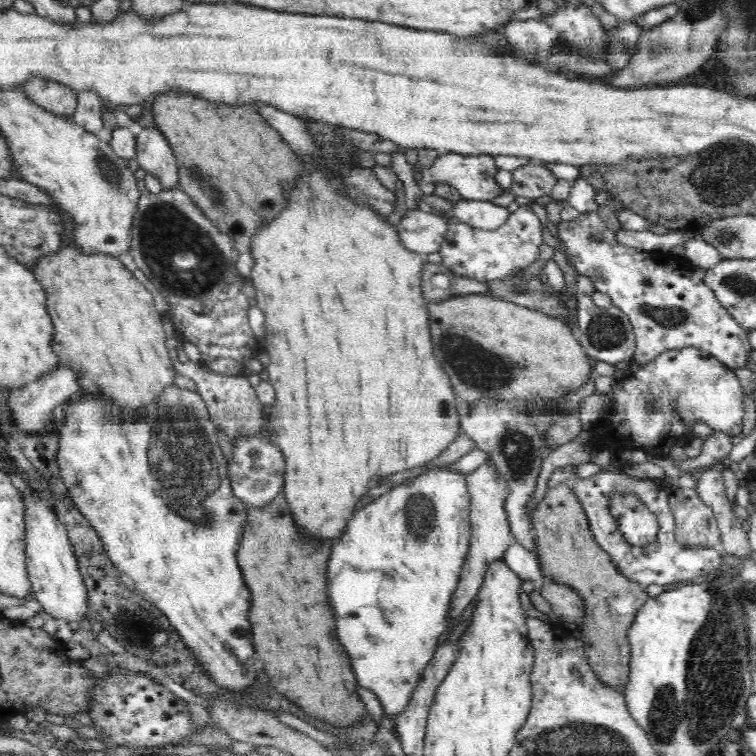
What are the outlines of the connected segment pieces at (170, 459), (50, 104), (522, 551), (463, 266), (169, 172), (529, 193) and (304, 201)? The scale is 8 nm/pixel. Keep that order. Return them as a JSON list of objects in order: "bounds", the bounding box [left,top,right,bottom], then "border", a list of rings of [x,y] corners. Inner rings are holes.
[{"bounds":[56,384,263,695],"border":[[[175,384],[166,385],[157,396],[157,401],[142,405],[137,408],[137,411],[132,407],[122,407],[116,402],[114,402],[114,406],[106,406],[104,402],[82,398],[78,402],[72,402],[66,408],[64,420],[66,420],[66,424],[64,424],[62,432],[57,432],[57,434],[62,434],[62,438],[59,438],[56,454],[61,482],[68,489],[68,494],[76,503],[78,510],[89,520],[91,527],[102,539],[108,558],[122,572],[123,578],[129,583],[130,588],[138,590],[148,602],[154,604],[158,610],[166,615],[170,625],[182,637],[182,643],[190,648],[196,661],[202,665],[203,673],[213,678],[216,686],[222,690],[234,692],[234,694],[250,695],[251,691],[255,689],[254,680],[258,678],[263,666],[256,659],[253,647],[253,630],[248,620],[249,590],[244,588],[244,577],[242,577],[236,556],[248,506],[233,495],[231,480],[228,480],[227,477],[227,461],[220,449],[216,435],[217,428],[210,420],[206,403],[200,393],[190,391],[187,388],[179,388]]]},{"bounds":[23,75,76,117],"border":[[[33,75],[24,82],[23,88],[32,101],[52,113],[72,117],[76,110],[76,93],[60,81]]]},{"bounds":[504,541,550,594],"border":[[[512,541],[504,552],[504,559],[508,560],[508,567],[521,580],[534,582],[534,591],[541,594],[542,587],[550,583],[548,578],[542,576],[536,556],[520,543]]]},{"bounds":[439,207,544,282],"border":[[[512,207],[504,224],[492,230],[472,228],[454,216],[447,222],[448,232],[439,250],[442,263],[454,274],[478,282],[500,281],[501,278],[510,276],[514,270],[535,263],[540,254],[540,246],[544,244],[542,222],[530,207]]]},{"bounds":[135,127,179,188],"border":[[[142,127],[135,137],[135,159],[142,170],[157,176],[163,188],[179,188],[178,164],[173,156],[173,150],[165,142],[160,130],[156,127]]]},{"bounds":[510,162,557,200],"border":[[[533,162],[513,171],[510,193],[515,197],[524,196],[529,200],[546,198],[551,195],[557,180],[557,177],[554,177],[544,165]]]},{"bounds":[249,162,462,540],"border":[[[308,162],[308,166],[306,166],[306,170],[308,170],[308,176],[304,176],[297,183],[294,192],[290,192],[290,194],[292,194],[292,196],[290,196],[290,206],[288,206],[274,222],[270,222],[266,228],[262,228],[262,230],[256,232],[256,234],[253,233],[252,244],[249,245],[255,261],[251,270],[251,281],[254,283],[255,287],[255,298],[257,302],[255,306],[258,307],[265,316],[263,350],[268,353],[270,358],[270,362],[268,362],[266,368],[269,374],[269,381],[275,388],[274,402],[267,409],[266,431],[269,433],[269,438],[272,439],[273,446],[276,447],[276,450],[280,451],[281,458],[283,458],[285,470],[282,491],[285,494],[288,506],[291,509],[291,515],[296,520],[296,524],[304,524],[304,528],[308,528],[308,532],[316,532],[316,534],[312,534],[312,536],[327,537],[330,539],[334,538],[334,540],[336,540],[344,533],[345,526],[348,524],[348,516],[352,516],[352,512],[354,512],[354,510],[350,510],[350,508],[356,508],[356,504],[360,502],[360,498],[366,496],[366,494],[372,490],[368,482],[382,482],[382,480],[384,480],[386,476],[390,476],[390,474],[396,474],[396,472],[410,470],[410,468],[420,466],[420,464],[426,463],[428,460],[436,458],[436,456],[438,457],[443,450],[446,450],[448,444],[456,440],[457,434],[461,432],[461,418],[458,411],[462,408],[462,405],[459,404],[458,398],[453,391],[449,376],[446,374],[443,367],[440,366],[434,353],[434,345],[432,344],[430,331],[430,317],[427,309],[427,302],[422,293],[423,277],[421,276],[421,272],[423,271],[423,266],[427,263],[428,255],[422,255],[406,248],[399,239],[399,234],[396,234],[396,230],[392,230],[392,226],[388,226],[384,220],[380,220],[380,215],[378,215],[376,211],[370,208],[360,207],[360,205],[356,204],[353,200],[344,198],[344,196],[340,194],[340,184],[330,182],[330,178],[316,174],[314,168],[310,166],[310,162]]]}]

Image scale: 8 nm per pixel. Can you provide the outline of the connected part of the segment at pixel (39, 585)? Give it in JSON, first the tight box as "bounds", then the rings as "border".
{"bounds":[24,492,88,631],"border":[[[30,492],[26,496],[26,506],[24,506],[25,520],[25,564],[28,569],[28,576],[31,582],[31,592],[33,592],[36,600],[44,609],[45,616],[55,618],[56,620],[64,620],[68,625],[72,626],[74,631],[77,627],[85,625],[84,618],[88,614],[88,591],[82,580],[78,561],[74,554],[71,542],[69,541],[68,531],[61,520],[56,518],[56,514],[48,508],[42,508],[38,496],[34,492]]]}

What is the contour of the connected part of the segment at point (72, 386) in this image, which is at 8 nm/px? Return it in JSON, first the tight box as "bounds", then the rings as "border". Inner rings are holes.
{"bounds":[7,365,79,432],"border":[[[59,365],[46,376],[25,384],[18,389],[12,389],[7,396],[7,405],[14,427],[22,432],[42,431],[51,428],[52,411],[63,404],[72,395],[78,394],[79,384],[76,373],[67,366]]]}

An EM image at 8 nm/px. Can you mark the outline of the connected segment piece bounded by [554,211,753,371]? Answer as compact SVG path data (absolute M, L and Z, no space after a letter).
M596 211L582 213L570 222L562 221L554 232L563 240L578 274L590 278L594 289L610 297L629 318L636 337L633 362L644 365L668 349L701 347L733 371L746 366L753 349L747 331L705 284L705 269L696 267L685 256L641 251L616 243L616 231L608 229Z

